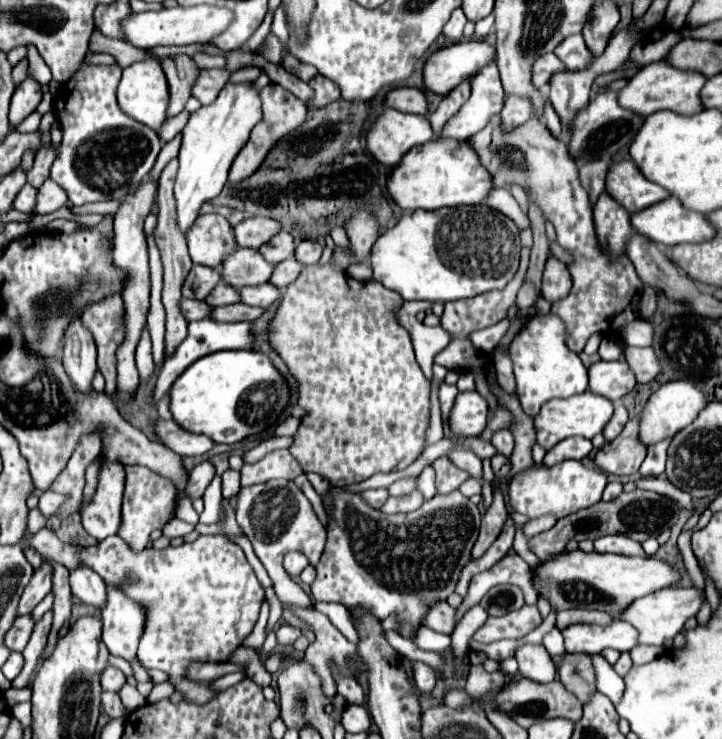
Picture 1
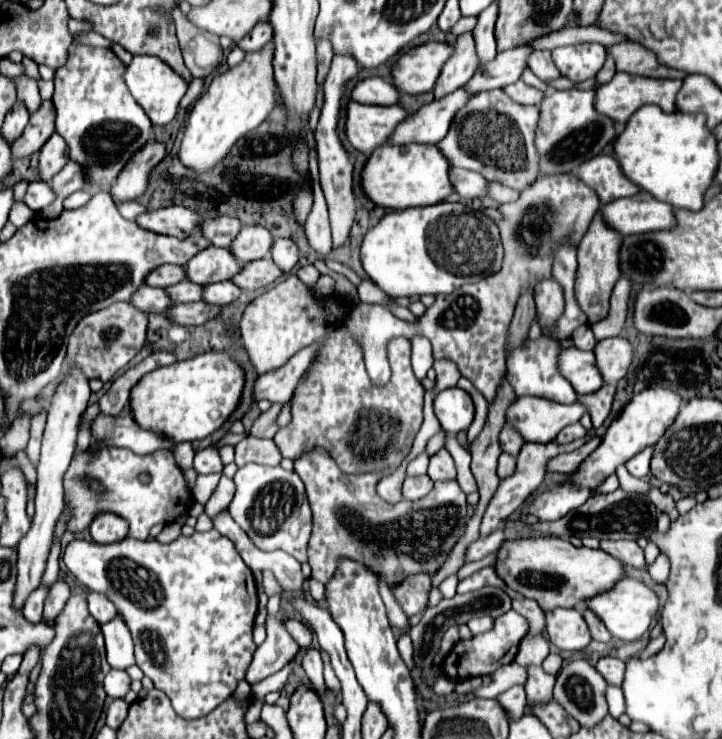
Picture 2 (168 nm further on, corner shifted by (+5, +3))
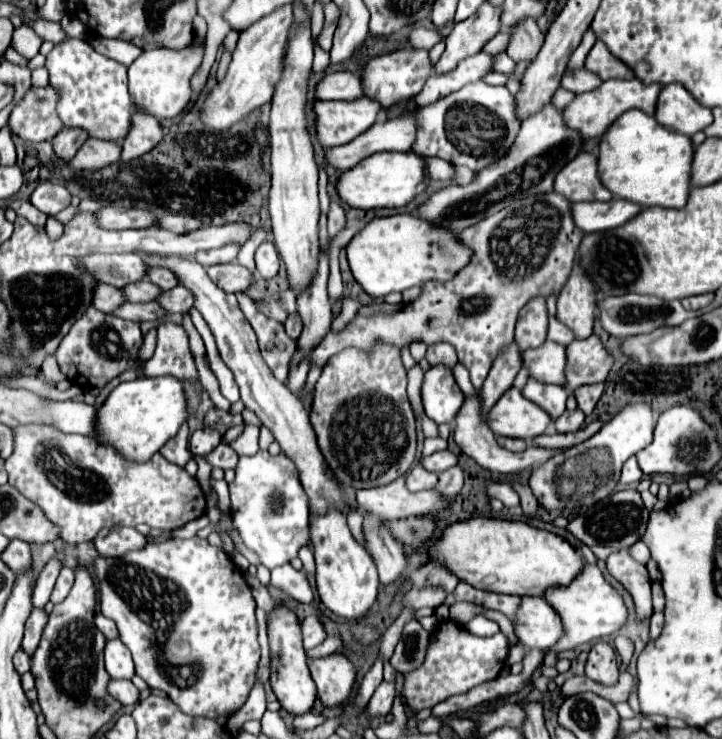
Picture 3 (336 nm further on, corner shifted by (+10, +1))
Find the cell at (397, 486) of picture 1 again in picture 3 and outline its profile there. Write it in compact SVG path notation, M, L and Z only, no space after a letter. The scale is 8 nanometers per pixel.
M426 437L424 447L422 447L422 459L436 453L436 451L440 451L440 449L446 449L446 445L448 443L444 439L440 439L440 437Z

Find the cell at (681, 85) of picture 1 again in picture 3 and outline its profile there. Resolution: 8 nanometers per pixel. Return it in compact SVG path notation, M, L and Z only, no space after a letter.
M608 79L594 91L576 95L576 99L564 109L564 121L568 123L568 127L576 127L580 131L580 135L584 135L586 139L602 137L608 131L608 127L628 109L640 109L648 115L654 115L660 91L662 91L662 85L658 85L658 83L646 85L640 79L632 79L632 81Z

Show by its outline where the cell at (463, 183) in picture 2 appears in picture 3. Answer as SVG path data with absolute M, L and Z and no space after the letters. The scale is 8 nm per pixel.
M426 159L428 161L428 171L432 175L432 179L438 179L438 181L446 181L446 183L454 183L456 179L456 169L452 163L446 163L444 159Z

